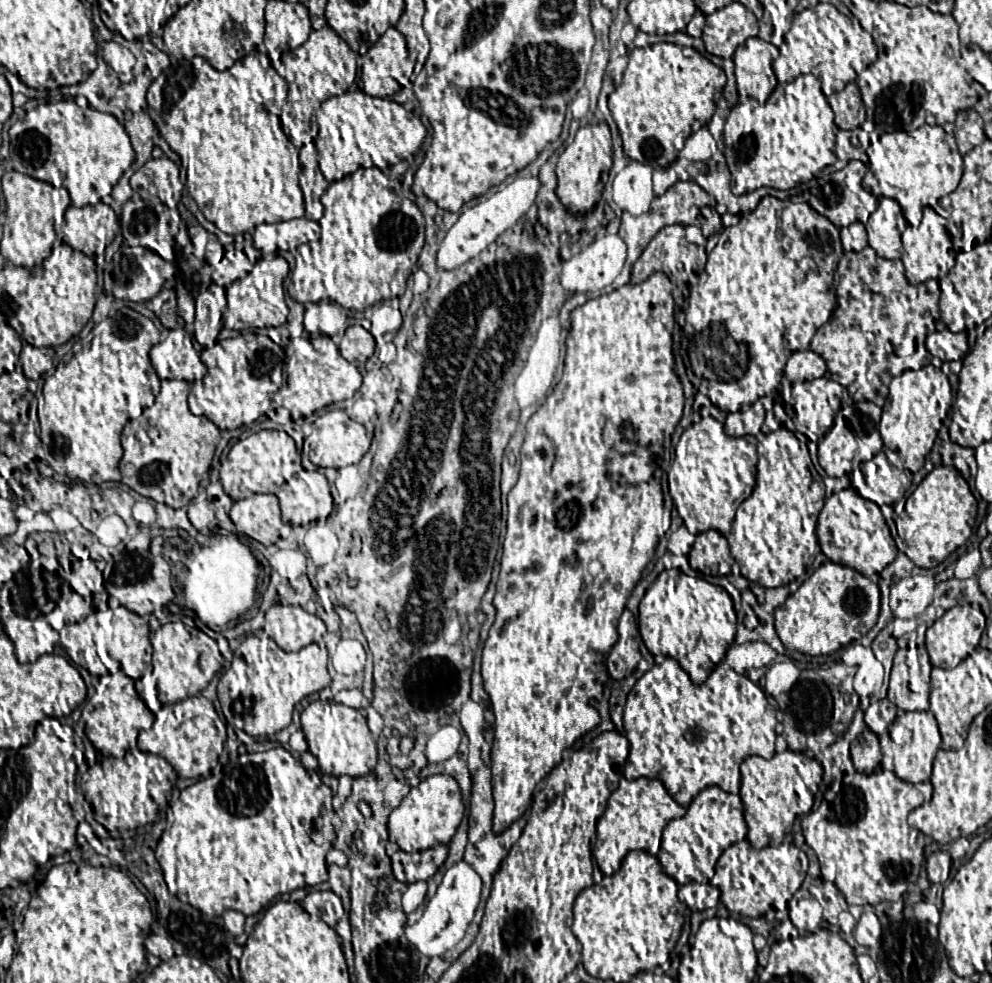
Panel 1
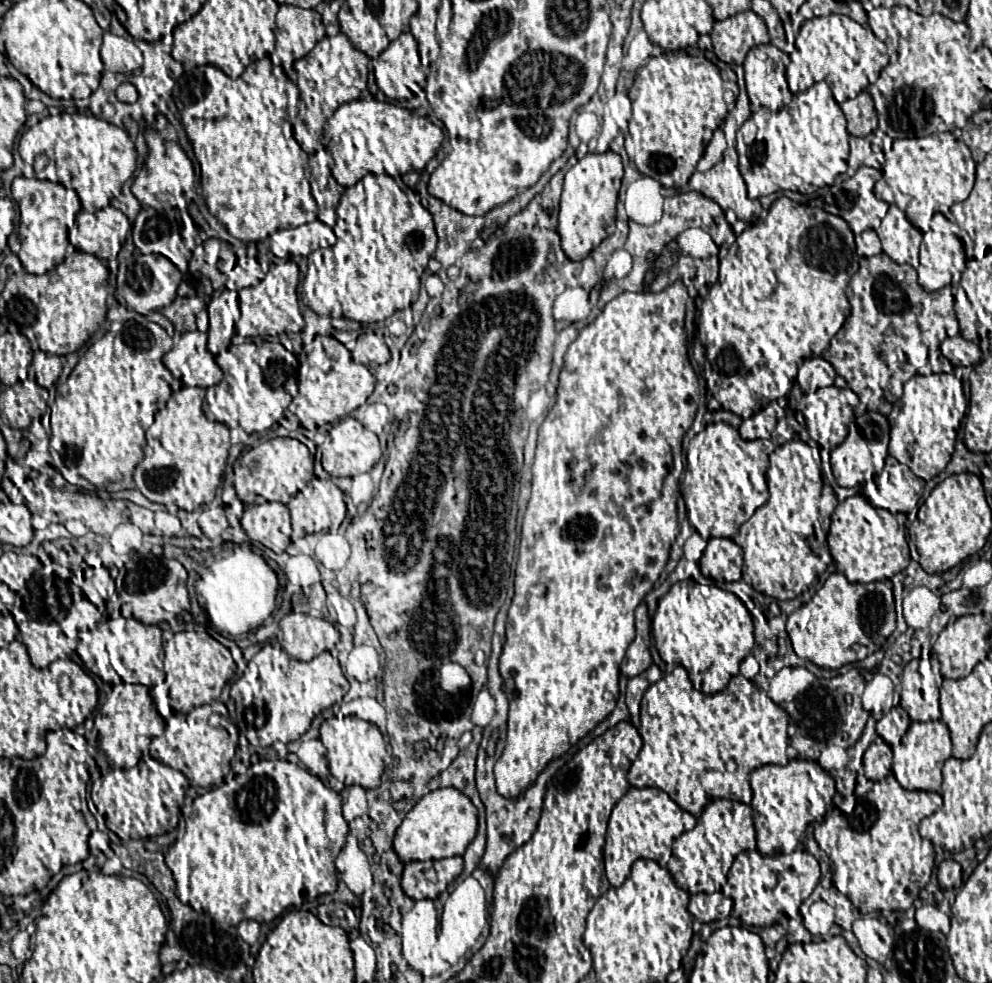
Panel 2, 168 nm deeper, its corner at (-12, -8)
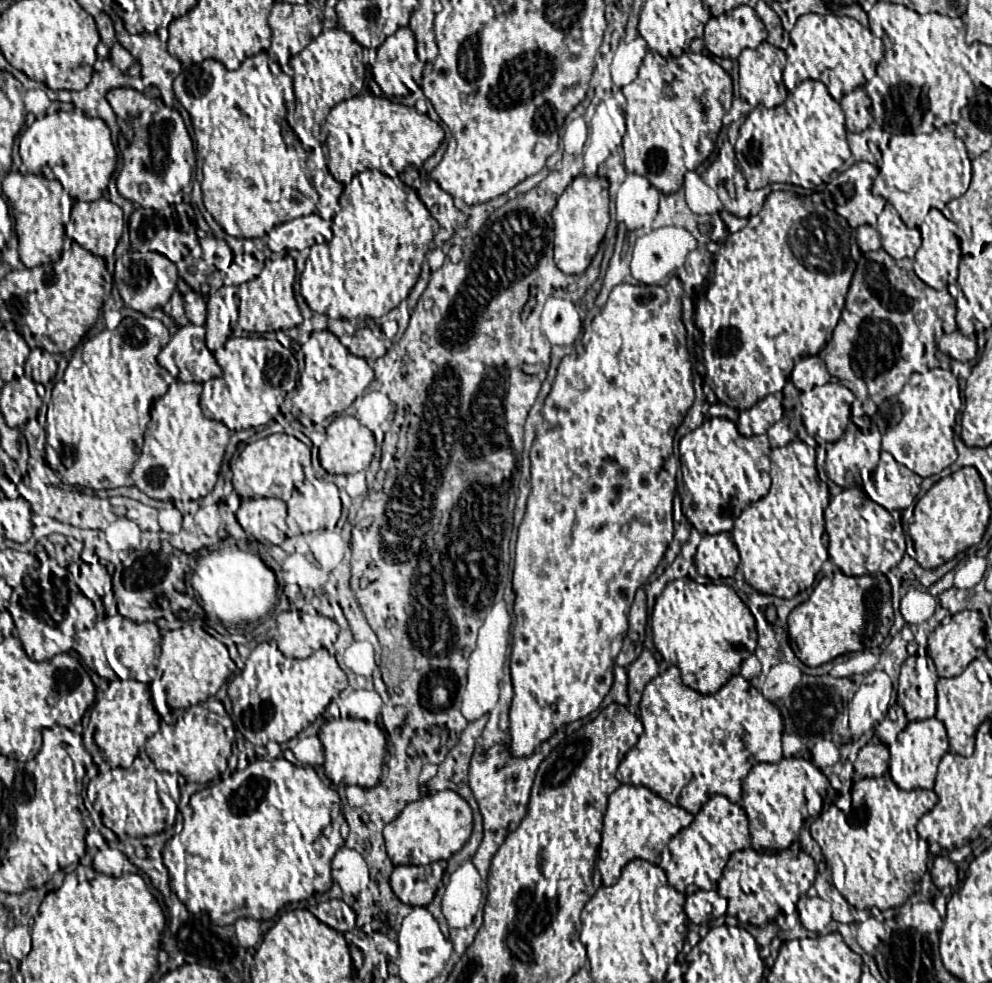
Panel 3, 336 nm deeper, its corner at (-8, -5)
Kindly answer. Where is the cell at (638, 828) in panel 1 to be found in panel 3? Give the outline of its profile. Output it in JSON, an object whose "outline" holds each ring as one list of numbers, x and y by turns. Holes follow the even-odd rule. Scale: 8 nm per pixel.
{"outline":[[620,785,608,797,608,809,603,817,602,839,596,867,604,885,614,885,620,877,622,867,636,857,646,859,650,863,658,863,662,849,680,829,688,827,692,819,694,815,690,815,682,807,666,803,646,787]]}

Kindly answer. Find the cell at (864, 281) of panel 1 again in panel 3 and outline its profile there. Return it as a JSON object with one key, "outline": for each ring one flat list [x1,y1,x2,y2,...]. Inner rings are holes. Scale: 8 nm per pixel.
{"outline":[[878,249,870,255,864,253,858,261,850,291,846,295,846,307,842,311,842,317,834,329,832,339,818,355,826,363,830,375,838,377,840,383,856,395,856,401,852,403,854,413,870,415,884,399,902,391,914,371,926,373,928,369,935,367,951,370,951,358,938,350,937,342,944,334,957,329,955,316,955,300,947,288,935,290,926,287,926,283,922,283,914,275,910,259,902,259,902,263,898,263,884,249]]}

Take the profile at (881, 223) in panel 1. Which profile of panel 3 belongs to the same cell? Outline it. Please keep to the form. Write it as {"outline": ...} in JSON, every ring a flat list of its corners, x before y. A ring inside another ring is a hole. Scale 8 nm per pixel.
{"outline":[[888,203,884,211,878,215,878,225,876,231,880,233,882,239,882,249,892,255,894,259,904,259,910,257,914,259,918,247,920,247,920,231,910,229,904,225,896,209]]}

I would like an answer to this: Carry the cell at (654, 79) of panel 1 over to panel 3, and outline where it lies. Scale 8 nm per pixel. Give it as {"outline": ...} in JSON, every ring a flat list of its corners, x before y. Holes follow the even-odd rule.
{"outline":[[646,53,638,77,622,87,626,97,626,133,622,139,624,167,642,175,664,195,672,195,684,183,684,173,694,171,714,151,722,117,733,100,730,75,702,53,660,57]]}

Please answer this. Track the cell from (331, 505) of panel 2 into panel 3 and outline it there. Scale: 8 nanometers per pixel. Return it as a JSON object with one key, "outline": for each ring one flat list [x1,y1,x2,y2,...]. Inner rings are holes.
{"outline":[[312,471,302,481,296,481,292,497,288,499,286,505,288,505,288,529,292,533,308,533,323,529,323,534,328,534,336,527,342,511,338,487,334,483,316,479]]}

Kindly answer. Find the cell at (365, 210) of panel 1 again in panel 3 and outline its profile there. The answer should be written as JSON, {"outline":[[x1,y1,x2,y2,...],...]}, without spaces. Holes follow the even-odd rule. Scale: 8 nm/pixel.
{"outline":[[370,169,358,173,352,183,344,187,340,207,340,213,330,221,311,214,276,226,267,235,267,246,273,252,311,249,300,277,300,293,312,311,326,314,331,319,378,319,406,299,418,281,424,255,438,231,438,221,426,211,426,205,414,188,398,185,388,175]]}

